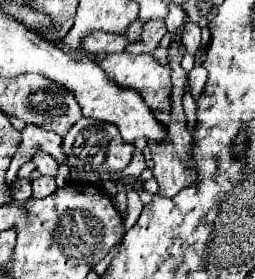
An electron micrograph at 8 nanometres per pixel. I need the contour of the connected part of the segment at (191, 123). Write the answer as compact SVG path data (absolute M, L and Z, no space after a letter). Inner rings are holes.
M187 91L185 97L183 97L183 107L185 107L185 115L187 115L187 129L191 133L195 133L195 109L197 109L197 103L195 99L191 97L191 93Z

